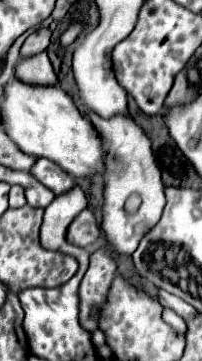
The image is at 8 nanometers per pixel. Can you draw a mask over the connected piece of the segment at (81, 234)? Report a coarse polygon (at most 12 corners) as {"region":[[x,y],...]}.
{"region":[[90,209],[68,227],[66,241],[92,247],[100,229]]}

